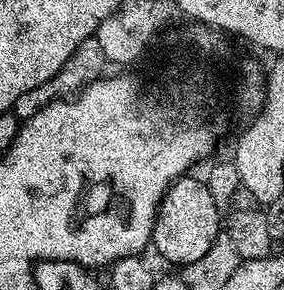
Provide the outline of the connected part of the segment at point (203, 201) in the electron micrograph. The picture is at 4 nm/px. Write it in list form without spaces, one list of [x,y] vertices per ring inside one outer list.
[[[181,176],[167,188],[167,193],[159,202],[159,213],[155,217],[155,226],[151,232],[153,249],[156,249],[169,264],[176,267],[201,259],[201,255],[205,255],[205,251],[213,247],[221,232],[221,211],[213,195],[209,195],[206,180],[199,178],[198,181],[191,176]]]

